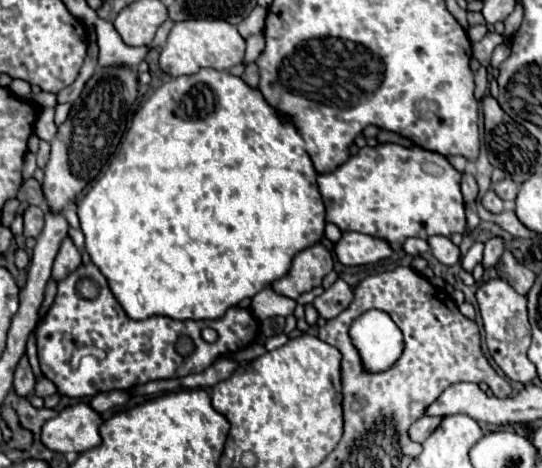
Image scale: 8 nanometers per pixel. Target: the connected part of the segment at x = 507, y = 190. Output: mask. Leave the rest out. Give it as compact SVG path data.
M504 179L504 181L498 181L498 183L494 185L494 191L496 191L496 195L498 195L502 201L512 203L512 201L516 199L516 195L518 195L518 185L516 185L512 179Z

